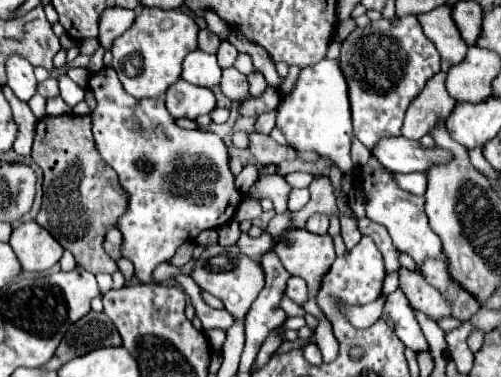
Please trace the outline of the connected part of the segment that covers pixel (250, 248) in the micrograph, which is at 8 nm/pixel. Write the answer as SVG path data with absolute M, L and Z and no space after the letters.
M263 230L263 234L257 236L257 238L251 238L249 234L241 234L241 238L237 240L237 244L239 244L241 252L245 252L247 256L251 256L251 258L257 260L257 258L261 258L267 250L273 248L275 238L273 238L269 232Z

